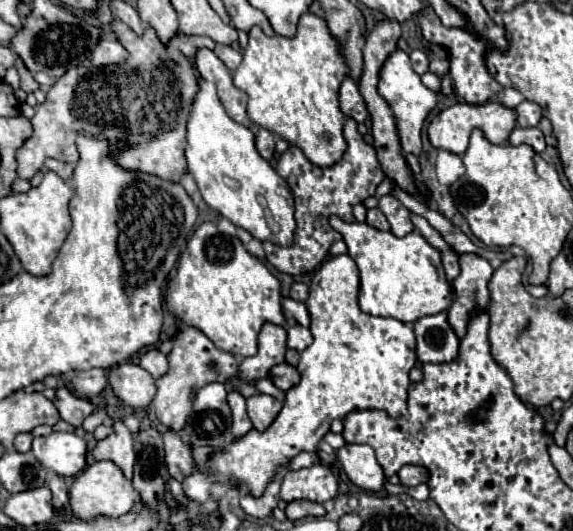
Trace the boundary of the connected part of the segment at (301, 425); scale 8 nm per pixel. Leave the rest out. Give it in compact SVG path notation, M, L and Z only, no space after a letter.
M349 255L329 257L315 271L313 283L309 287L309 299L305 301L311 317L309 329L313 335L313 343L301 353L297 365L301 381L285 393L283 409L265 431L251 429L243 437L229 441L225 449L211 453L203 467L195 467L195 471L183 479L183 493L187 497L187 503L177 501L173 511L183 511L189 507L189 503L203 505L211 497L209 489L213 483L235 485L247 489L253 497L261 497L265 485L269 485L269 481L275 479L279 467L287 467L291 459L301 451L317 451L321 439L325 437L325 433L329 433L335 417L339 419L349 415L351 411L361 411L361 409L381 409L391 417L399 417L407 411L407 389L411 385L409 371L417 361L413 323L403 323L391 317L385 319L385 317L367 315L359 309L357 295L359 295L359 269Z

